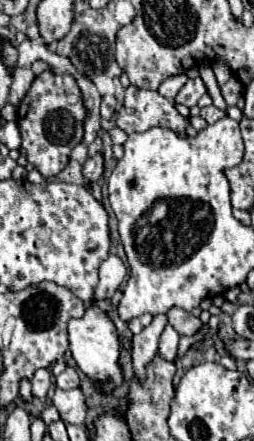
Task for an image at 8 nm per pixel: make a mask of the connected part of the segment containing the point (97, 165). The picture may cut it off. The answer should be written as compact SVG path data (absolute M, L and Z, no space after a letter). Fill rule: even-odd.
M100 153L94 155L94 157L90 157L90 159L84 163L84 167L82 167L82 175L84 175L90 183L98 181L98 179L102 177L102 171L104 171L104 159L102 159Z

